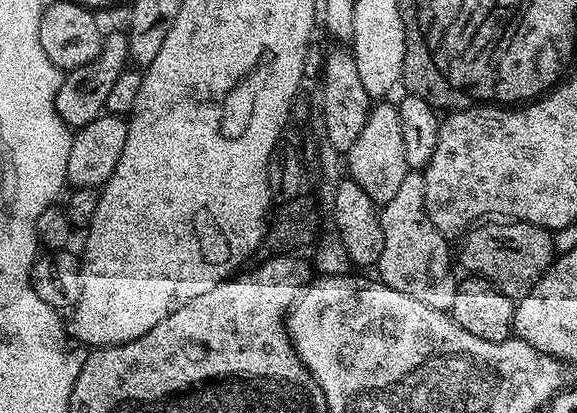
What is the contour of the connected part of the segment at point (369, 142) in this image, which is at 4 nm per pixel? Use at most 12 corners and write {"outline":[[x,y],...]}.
{"outline":[[395,103],[371,105],[347,175],[378,206],[408,171]]}

